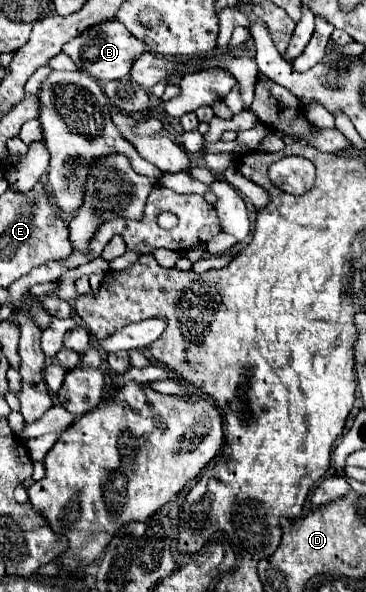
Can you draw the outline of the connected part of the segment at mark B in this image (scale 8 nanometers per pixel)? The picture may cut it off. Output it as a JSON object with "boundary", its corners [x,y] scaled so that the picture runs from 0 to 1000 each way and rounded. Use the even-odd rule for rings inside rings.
{"boundary":[[[287,35],[281,42],[265,42],[260,49],[238,49],[238,56],[221,56],[216,63],[194,66],[183,76],[172,76],[172,86],[199,100],[210,117],[238,120],[238,127],[260,130],[265,137],[314,137],[352,127],[358,106],[369,103],[369,96],[380,96],[396,86],[396,76],[374,63],[352,59],[336,39]]]}

